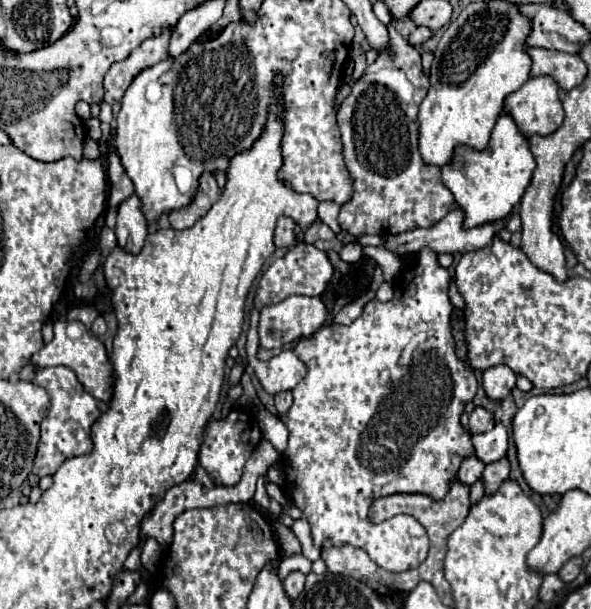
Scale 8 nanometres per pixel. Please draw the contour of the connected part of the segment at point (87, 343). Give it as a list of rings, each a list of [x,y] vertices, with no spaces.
[[[56,319],[56,325],[54,325],[54,339],[42,347],[42,351],[38,351],[36,355],[32,355],[30,363],[36,367],[36,369],[44,369],[44,367],[54,367],[54,365],[64,365],[64,367],[70,367],[78,381],[84,385],[84,389],[94,395],[96,399],[102,399],[102,401],[110,401],[112,393],[108,393],[112,389],[112,367],[108,365],[108,357],[106,357],[106,349],[104,345],[98,341],[96,335],[92,335],[84,325],[82,327],[82,335],[72,339],[66,335],[66,327],[68,327],[68,321],[66,319]]]

